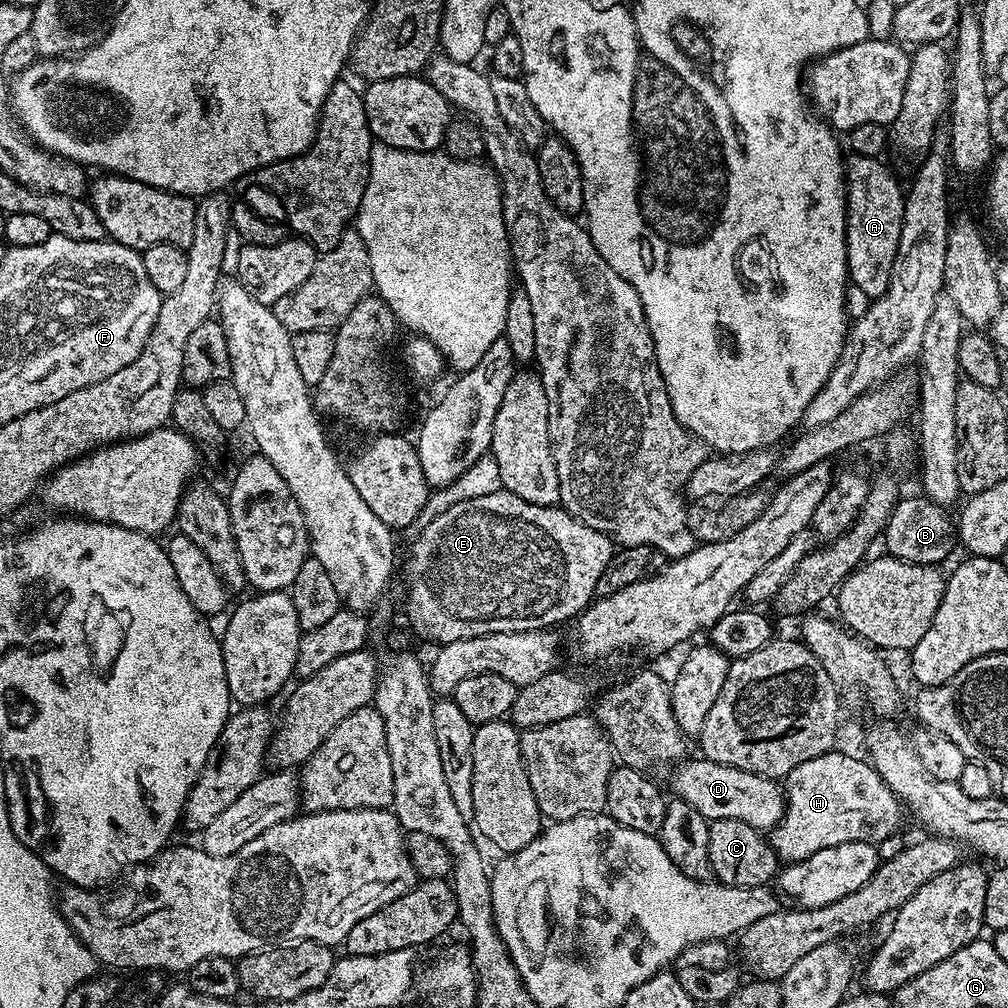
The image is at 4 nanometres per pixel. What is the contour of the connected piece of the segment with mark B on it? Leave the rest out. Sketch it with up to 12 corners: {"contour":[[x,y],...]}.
{"contour":[[905,495],[882,533],[887,555],[943,565],[957,547],[949,509]]}

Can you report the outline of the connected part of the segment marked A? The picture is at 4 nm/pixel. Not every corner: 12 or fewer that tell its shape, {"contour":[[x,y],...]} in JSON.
{"contour":[[849,155],[848,274],[886,294],[905,189],[874,156]]}

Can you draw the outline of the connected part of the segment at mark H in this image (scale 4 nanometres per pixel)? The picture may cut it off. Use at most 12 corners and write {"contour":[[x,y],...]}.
{"contour":[[833,750],[783,777],[777,861],[880,846],[901,799],[867,759]]}

